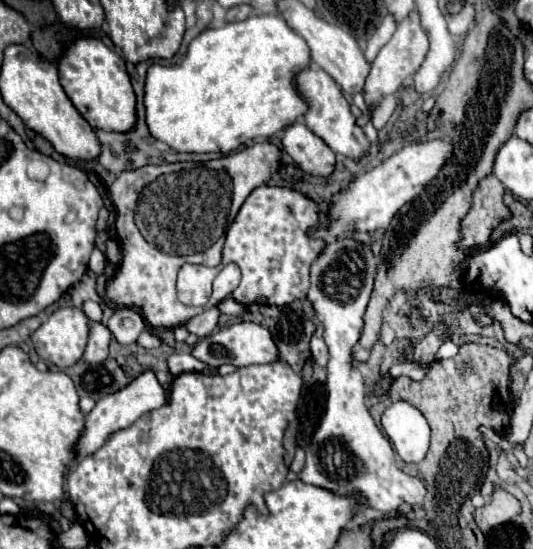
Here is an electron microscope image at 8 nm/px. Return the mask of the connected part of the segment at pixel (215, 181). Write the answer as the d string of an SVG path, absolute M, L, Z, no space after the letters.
M258 142L232 156L222 156L218 160L198 164L198 168L196 168L196 162L174 162L174 164L162 162L158 166L144 166L132 172L122 172L108 189L116 212L114 223L116 240L122 252L118 272L114 274L112 280L106 282L108 300L116 306L136 308L150 328L178 328L192 316L210 308L210 306L190 308L178 302L174 274L178 274L178 268L184 262L204 264L204 266L220 264L224 238L226 238L224 234L228 226L234 222L242 202L256 186L266 184L270 176L278 170L278 166L280 166L280 150L270 142Z

